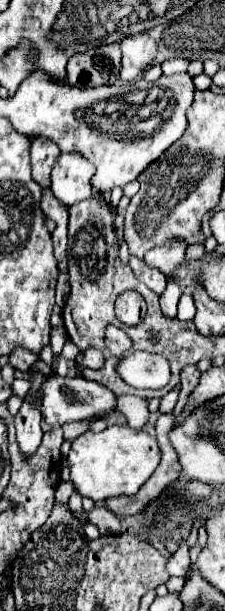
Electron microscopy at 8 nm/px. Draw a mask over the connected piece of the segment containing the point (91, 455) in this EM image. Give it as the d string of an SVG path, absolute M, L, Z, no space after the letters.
M110 425L100 433L88 431L76 437L66 459L70 463L70 481L74 481L76 491L82 497L104 501L108 497L136 493L158 467L160 447L156 437L148 435L142 429L132 429L128 425Z

